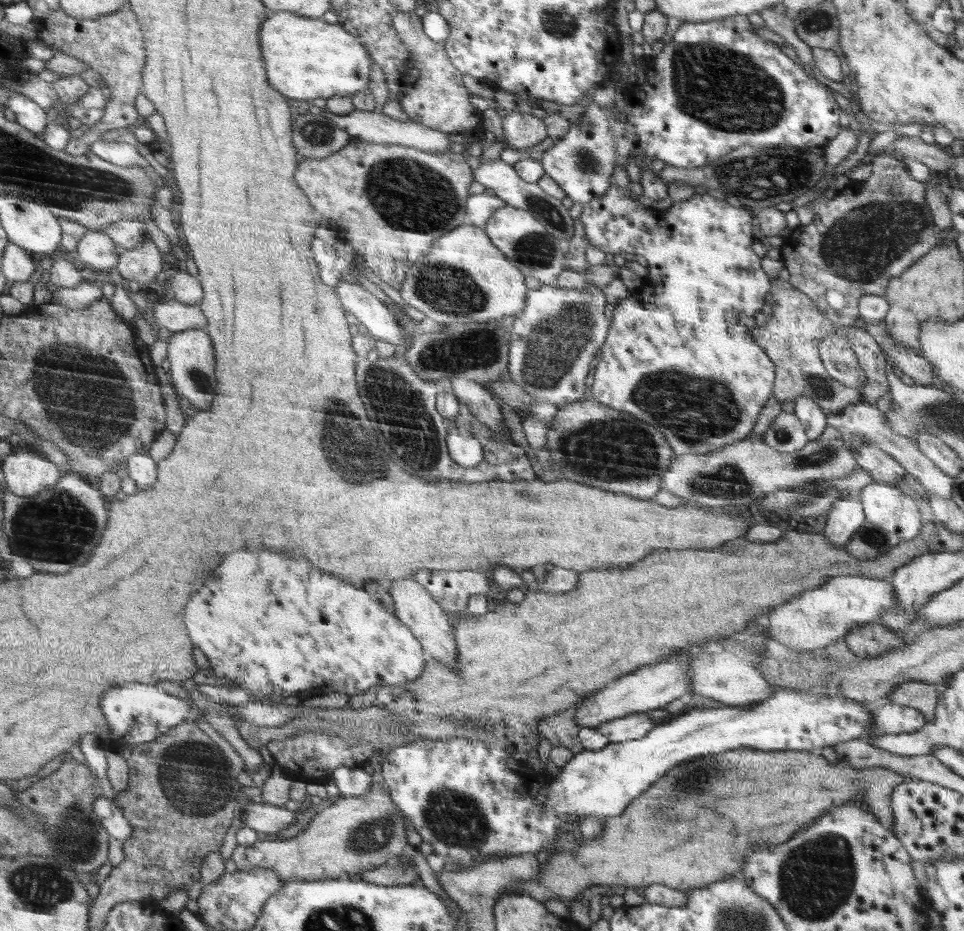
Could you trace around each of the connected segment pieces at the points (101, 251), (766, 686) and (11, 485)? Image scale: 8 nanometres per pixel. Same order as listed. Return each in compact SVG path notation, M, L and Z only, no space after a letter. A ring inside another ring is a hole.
M88 231L76 245L74 256L95 271L107 272L118 264L116 247L104 231Z
M704 648L696 659L689 662L689 676L693 679L692 696L708 696L730 706L744 706L772 698L777 690L765 680L764 675L752 659L740 658L733 650L712 650Z
M16 452L3 461L5 488L12 494L32 496L61 482L59 466L48 462L44 454Z

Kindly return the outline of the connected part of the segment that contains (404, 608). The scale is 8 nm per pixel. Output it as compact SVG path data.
M398 579L390 584L389 594L392 597L395 615L413 631L423 645L428 658L450 665L457 669L458 648L455 640L455 630L448 624L446 610L433 599L428 590L422 588L418 582L410 579Z

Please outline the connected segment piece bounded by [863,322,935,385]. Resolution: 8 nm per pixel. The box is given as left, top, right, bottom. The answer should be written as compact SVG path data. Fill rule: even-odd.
M882 323L863 325L864 329L881 346L883 352L892 358L894 366L900 368L906 376L912 377L920 385L930 385L934 382L933 366L911 348L905 349L892 337L889 337Z

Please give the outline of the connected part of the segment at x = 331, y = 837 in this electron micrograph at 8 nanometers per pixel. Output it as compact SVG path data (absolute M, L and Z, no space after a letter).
M373 783L370 787L369 791L366 791L365 793L362 793L358 796L341 796L338 801L333 803L330 807L319 807L318 813L314 815L314 819L310 820L310 823L308 823L308 827L306 828L306 831L304 833L300 833L300 835L297 835L296 837L290 838L290 839L283 839L280 837L279 839L276 839L274 841L256 841L252 846L242 847L241 845L238 845L235 849L233 854L231 855L231 859L234 860L237 866L237 870L253 870L253 868L257 869L270 869L271 871L274 871L276 874L278 874L279 879L284 882L290 882L292 880L298 880L298 881L311 881L316 879L336 879L338 877L355 877L356 874L360 874L364 871L372 871L376 867L380 867L381 864L384 864L388 862L390 859L394 859L398 855L401 854L402 850L404 848L407 848L406 846L406 815L399 809L396 808L396 803L393 801L392 797L389 795L389 790L382 788L382 783Z

